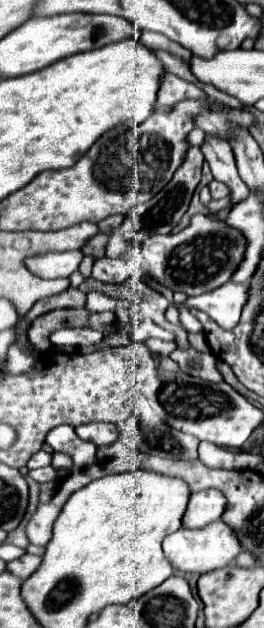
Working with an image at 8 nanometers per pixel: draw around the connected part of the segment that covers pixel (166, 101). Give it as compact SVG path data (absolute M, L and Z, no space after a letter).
M165 72L163 82L161 82L161 90L159 90L159 96L157 96L157 104L159 106L173 106L175 102L181 102L185 98L205 98L205 100L209 100L203 94L203 90L197 88L195 84Z

